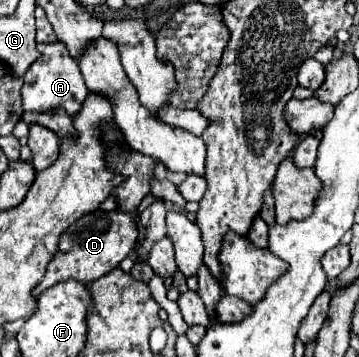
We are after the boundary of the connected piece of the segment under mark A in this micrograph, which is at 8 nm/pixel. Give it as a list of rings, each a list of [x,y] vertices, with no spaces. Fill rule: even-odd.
[[[61,42],[37,44],[37,50],[41,52],[41,56],[33,62],[33,66],[29,66],[29,70],[23,76],[23,80],[25,80],[25,84],[21,88],[23,110],[31,110],[31,112],[45,110],[47,112],[53,108],[65,108],[69,114],[75,114],[77,108],[81,106],[81,102],[85,100],[85,96],[89,94],[89,90],[85,88],[85,82],[81,78],[81,72],[77,68],[77,62],[71,58],[69,50]]]

